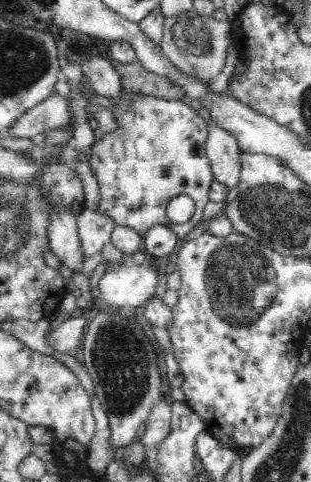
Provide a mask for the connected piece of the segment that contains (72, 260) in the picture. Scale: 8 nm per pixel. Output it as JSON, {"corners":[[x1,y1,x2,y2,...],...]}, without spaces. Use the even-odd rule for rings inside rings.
{"corners":[[59,209,51,217,51,227,49,227,49,242,51,251,59,257,61,263,71,268,73,272,83,271,85,267,85,248,79,238,78,225,74,215]]}

